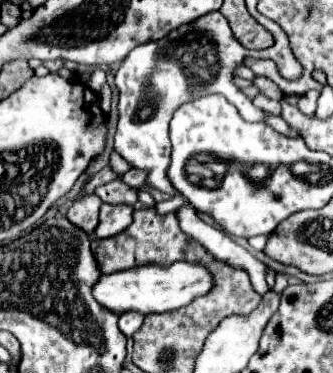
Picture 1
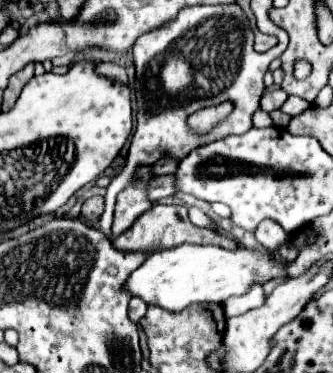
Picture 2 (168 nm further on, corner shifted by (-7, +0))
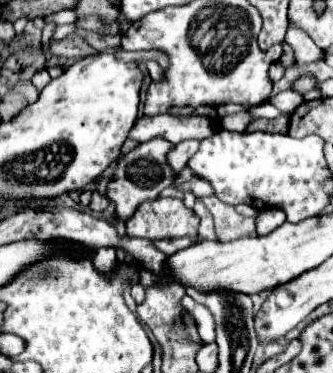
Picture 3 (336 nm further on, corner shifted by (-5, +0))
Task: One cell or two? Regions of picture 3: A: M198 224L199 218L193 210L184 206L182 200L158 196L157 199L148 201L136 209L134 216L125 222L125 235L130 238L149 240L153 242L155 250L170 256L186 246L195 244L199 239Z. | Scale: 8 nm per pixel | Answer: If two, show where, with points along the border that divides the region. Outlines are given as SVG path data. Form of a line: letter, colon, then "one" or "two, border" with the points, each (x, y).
A: two, border (195, 241), (189, 237), (181, 237), (179, 239), (157, 239), (153, 242)

